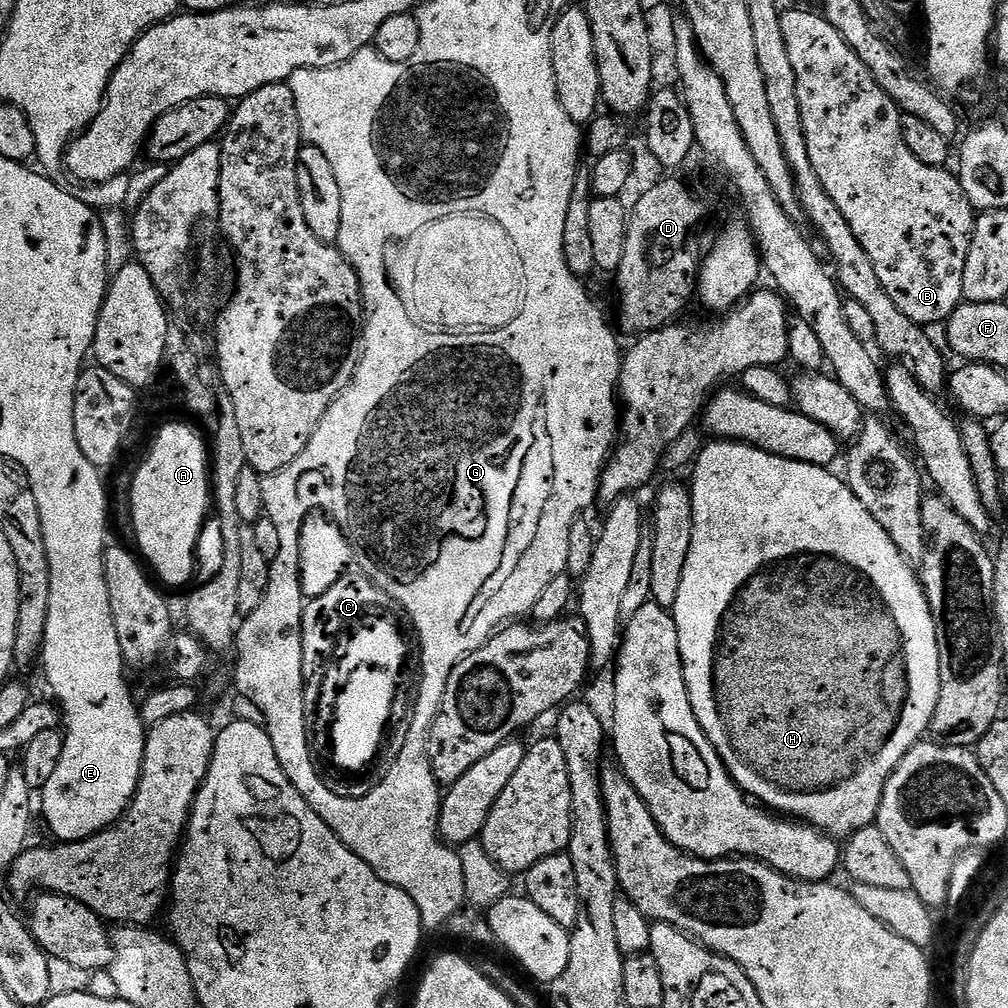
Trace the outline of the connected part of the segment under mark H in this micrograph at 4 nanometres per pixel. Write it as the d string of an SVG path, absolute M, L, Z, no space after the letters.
M720 440L712 443L716 444L705 443L701 447L700 455L696 457L694 467L691 469L691 472L693 472L690 491L692 493L692 505L694 506L694 530L690 542L690 554L686 558L686 570L682 570L682 586L678 586L678 598L674 602L672 609L670 609L673 618L676 619L678 646L680 647L680 657L684 667L690 706L694 710L706 738L710 738L714 750L722 758L728 773L732 775L732 781L742 789L745 796L759 802L765 809L787 814L800 822L807 822L813 828L819 828L825 834L831 834L836 838L841 838L840 836L848 838L853 832L871 825L875 821L876 811L880 808L884 787L890 778L890 774L894 774L898 762L902 762L902 758L906 758L908 751L925 739L926 733L932 727L934 710L938 706L938 694L940 693L940 655L938 654L938 638L936 637L934 618L928 605L928 595L924 593L924 586L917 569L916 572L912 569L915 567L900 553L898 546L894 546L890 534L886 534L886 530L882 530L882 526L878 526L878 522L874 522L870 510L866 510L866 506L862 506L862 502L858 502L858 498L849 490L847 483L841 477L839 480L832 473L832 470L819 468L806 462L787 460L781 456L764 452L760 448L754 448L751 444L741 444L730 440Z

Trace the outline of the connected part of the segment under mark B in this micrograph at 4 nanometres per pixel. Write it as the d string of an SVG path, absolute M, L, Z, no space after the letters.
M792 8L789 12L787 9L781 15L780 21L782 22L782 34L786 38L786 50L790 50L790 63L794 65L794 78L798 78L798 106L802 106L802 126L806 130L806 146L810 150L810 162L814 166L814 174L818 174L822 186L826 186L826 194L830 194L830 198L834 198L834 206L838 206L838 210L842 210L846 222L850 222L850 230L854 230L854 238L858 238L858 242L862 242L862 250L866 250L866 254L870 254L870 263L874 265L874 274L878 274L878 282L882 282L882 290L886 290L886 294L890 294L894 306L898 306L898 310L902 310L902 314L906 314L906 318L910 318L910 322L915 324L921 326L943 325L964 300L962 274L966 274L966 258L970 254L970 242L976 229L978 215L977 209L972 207L970 198L966 198L966 190L962 190L959 175L955 171L948 172L947 167L926 166L926 162L918 162L918 158L914 158L914 154L910 154L910 146L906 146L906 142L902 138L900 108L888 97L886 90L882 90L882 86L878 86L878 82L874 82L874 78L862 62L862 58L858 58L858 54L854 54L854 50L850 50L850 46L846 46L846 38L842 38L842 34L838 34L838 30L834 30L834 26L830 26L830 22L825 16L819 11L807 12L804 8Z

